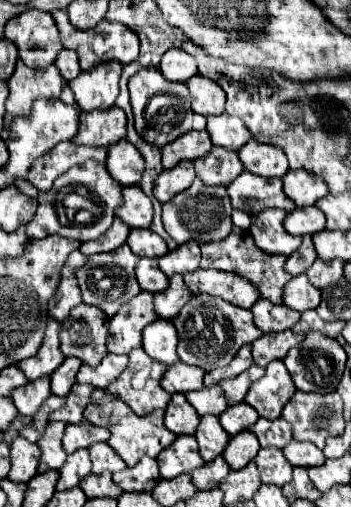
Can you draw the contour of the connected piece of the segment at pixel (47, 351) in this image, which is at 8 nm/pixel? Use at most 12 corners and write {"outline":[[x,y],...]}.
{"outline":[[50,317],[42,347],[16,363],[28,381],[50,375],[64,361],[62,325]]}

